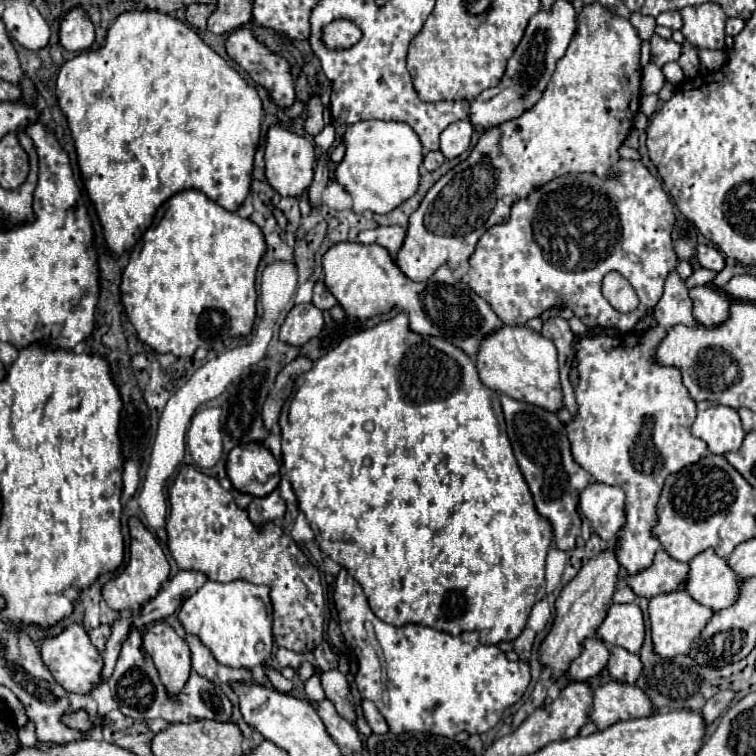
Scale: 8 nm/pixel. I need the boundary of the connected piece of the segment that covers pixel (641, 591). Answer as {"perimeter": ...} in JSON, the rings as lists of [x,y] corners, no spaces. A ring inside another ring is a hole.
{"perimeter":[[[658,549],[654,563],[648,569],[642,569],[638,575],[626,575],[624,581],[636,593],[636,597],[650,599],[660,593],[682,589],[688,569],[688,563],[680,563],[672,559],[664,549]]]}

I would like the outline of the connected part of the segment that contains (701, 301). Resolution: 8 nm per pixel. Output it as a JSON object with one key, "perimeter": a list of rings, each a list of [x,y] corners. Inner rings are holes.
{"perimeter":[[[696,285],[688,289],[688,295],[692,299],[692,311],[698,323],[710,327],[718,325],[728,319],[728,295],[712,285]]]}

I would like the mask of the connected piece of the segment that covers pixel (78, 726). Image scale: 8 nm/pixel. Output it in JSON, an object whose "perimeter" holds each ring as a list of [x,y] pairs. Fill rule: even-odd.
{"perimeter":[[[78,709],[78,711],[68,711],[68,713],[64,713],[64,715],[62,715],[62,723],[66,723],[66,727],[76,729],[76,731],[80,731],[80,733],[84,733],[84,735],[88,735],[88,733],[94,729],[94,725],[92,725],[90,715],[88,715],[86,709]]]}

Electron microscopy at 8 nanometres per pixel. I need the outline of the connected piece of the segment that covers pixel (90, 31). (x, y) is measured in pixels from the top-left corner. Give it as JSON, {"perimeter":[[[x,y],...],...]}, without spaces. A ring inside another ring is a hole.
{"perimeter":[[[72,9],[60,23],[64,33],[64,47],[68,51],[84,51],[94,43],[94,25],[84,9]]]}

